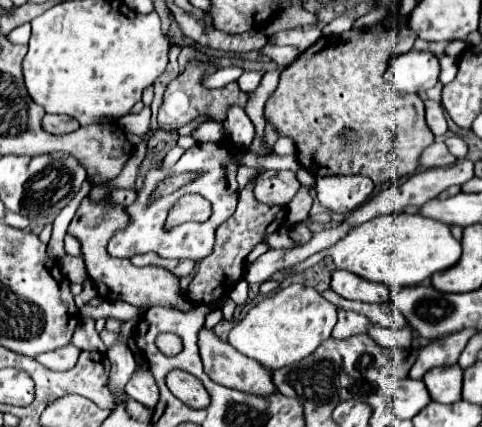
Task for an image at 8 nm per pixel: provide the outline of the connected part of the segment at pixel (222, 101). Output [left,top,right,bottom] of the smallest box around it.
[158,61,250,131]

